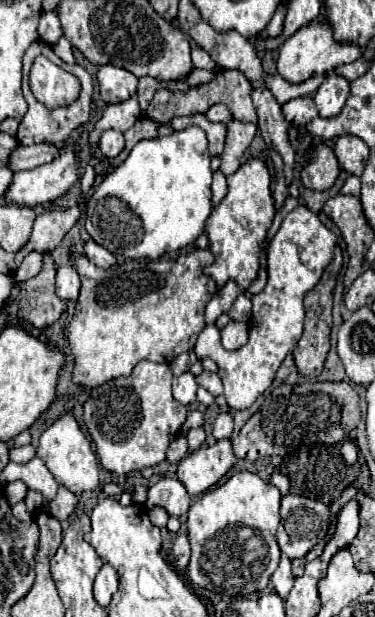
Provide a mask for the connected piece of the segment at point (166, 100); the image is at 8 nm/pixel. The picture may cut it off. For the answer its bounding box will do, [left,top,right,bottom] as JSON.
[148,70,256,124]

